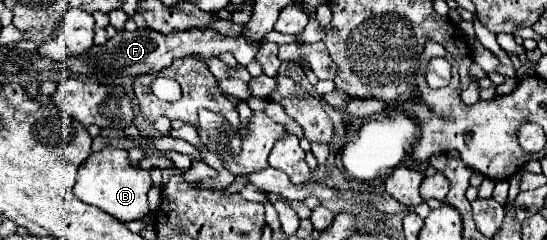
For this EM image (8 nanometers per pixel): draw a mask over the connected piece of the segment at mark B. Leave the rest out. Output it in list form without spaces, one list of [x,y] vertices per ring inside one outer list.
[[[102,149],[98,153],[92,153],[78,171],[78,181],[76,181],[76,197],[88,205],[94,205],[112,217],[116,217],[122,223],[142,219],[144,215],[150,213],[148,209],[148,199],[146,193],[152,187],[152,179],[148,171],[136,167],[136,163],[130,161],[128,153],[124,149]]]

